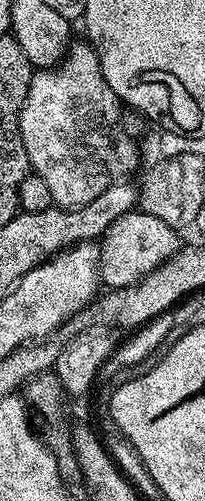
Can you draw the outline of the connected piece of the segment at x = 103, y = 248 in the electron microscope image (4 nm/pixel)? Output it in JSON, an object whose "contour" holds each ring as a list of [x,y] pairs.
{"contour":[[[140,211],[119,215],[99,241],[100,280],[104,284],[106,281],[109,289],[125,289],[126,286],[135,284],[177,252],[179,248],[177,237],[178,230],[167,227],[167,223],[163,223],[163,219],[155,219],[155,215],[147,215]]]}

